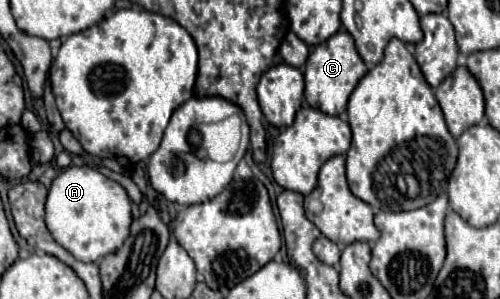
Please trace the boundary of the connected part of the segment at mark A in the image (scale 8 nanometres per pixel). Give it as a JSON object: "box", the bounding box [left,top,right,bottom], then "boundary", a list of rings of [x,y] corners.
{"box":[45,166,133,262],"boundary":[[[67,166],[51,182],[45,200],[45,224],[53,238],[81,262],[115,254],[129,236],[133,216],[125,188],[89,166]]]}

